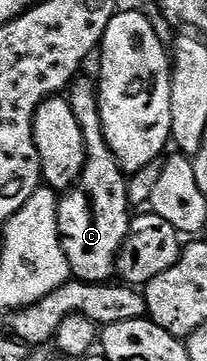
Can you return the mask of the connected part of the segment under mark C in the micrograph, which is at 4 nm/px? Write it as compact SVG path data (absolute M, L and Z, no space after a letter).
M79 77L70 84L68 98L86 142L86 164L73 187L58 201L58 232L70 274L79 283L104 283L115 274L118 251L130 228L132 210L126 196L127 172L114 159L102 132L95 80Z

